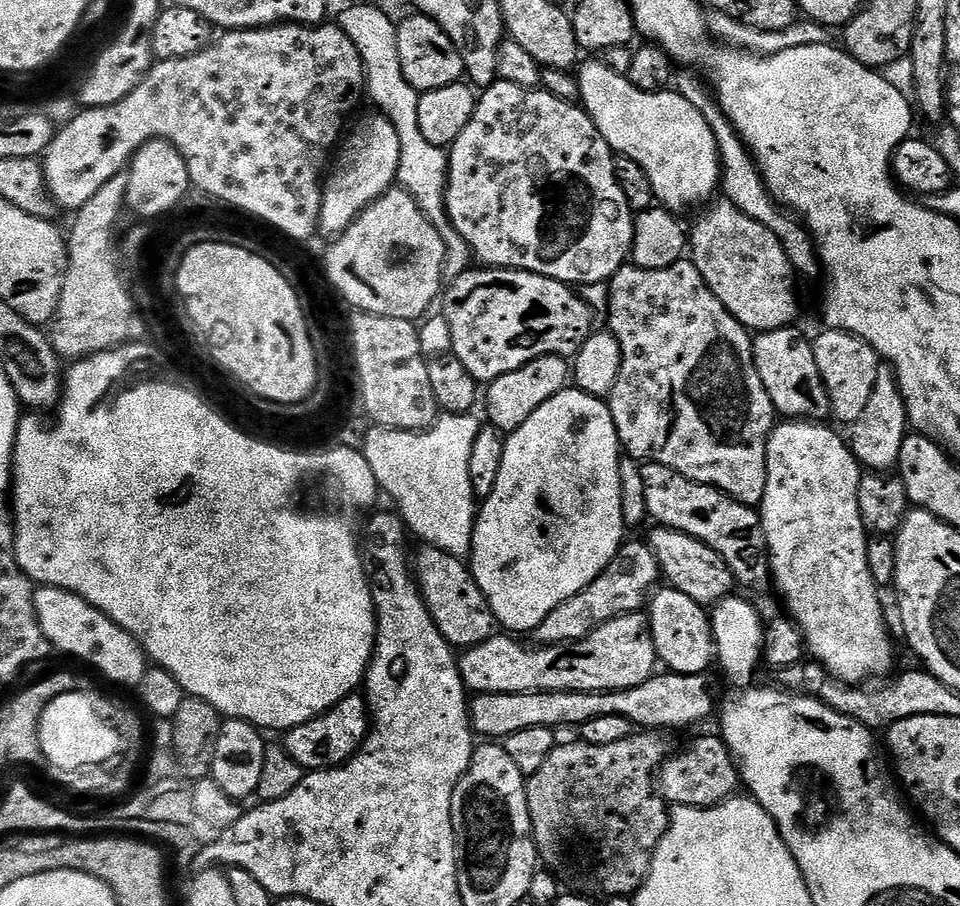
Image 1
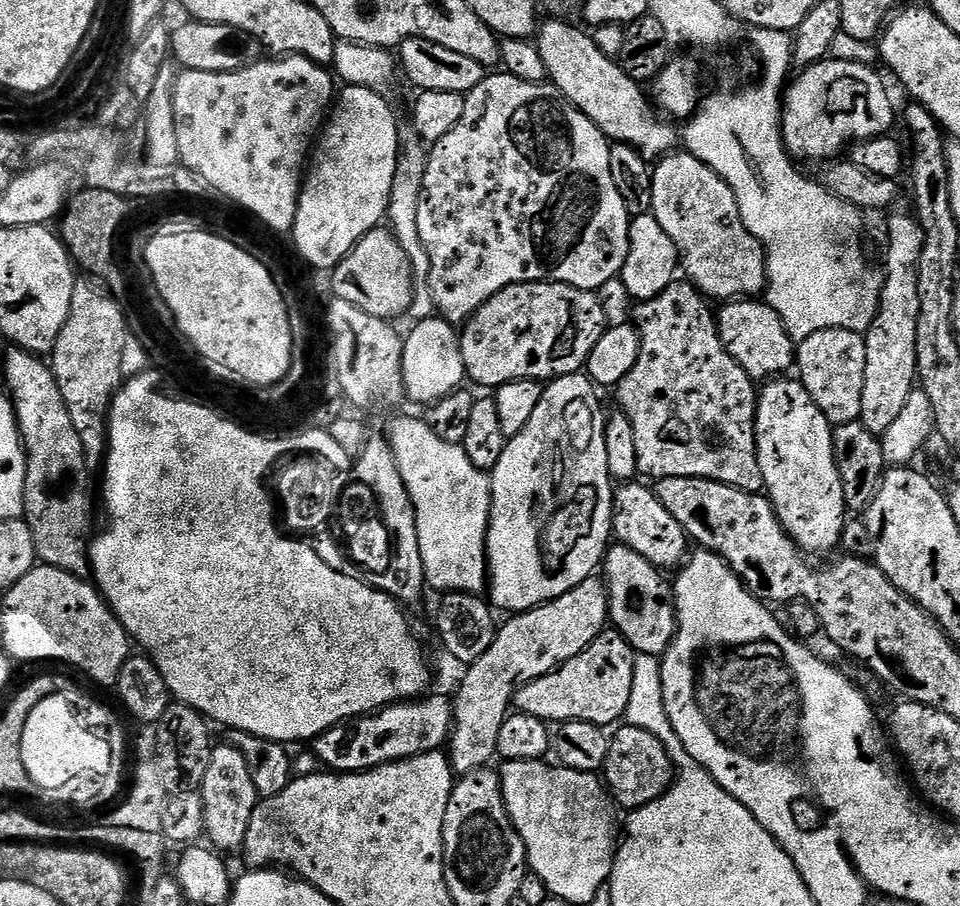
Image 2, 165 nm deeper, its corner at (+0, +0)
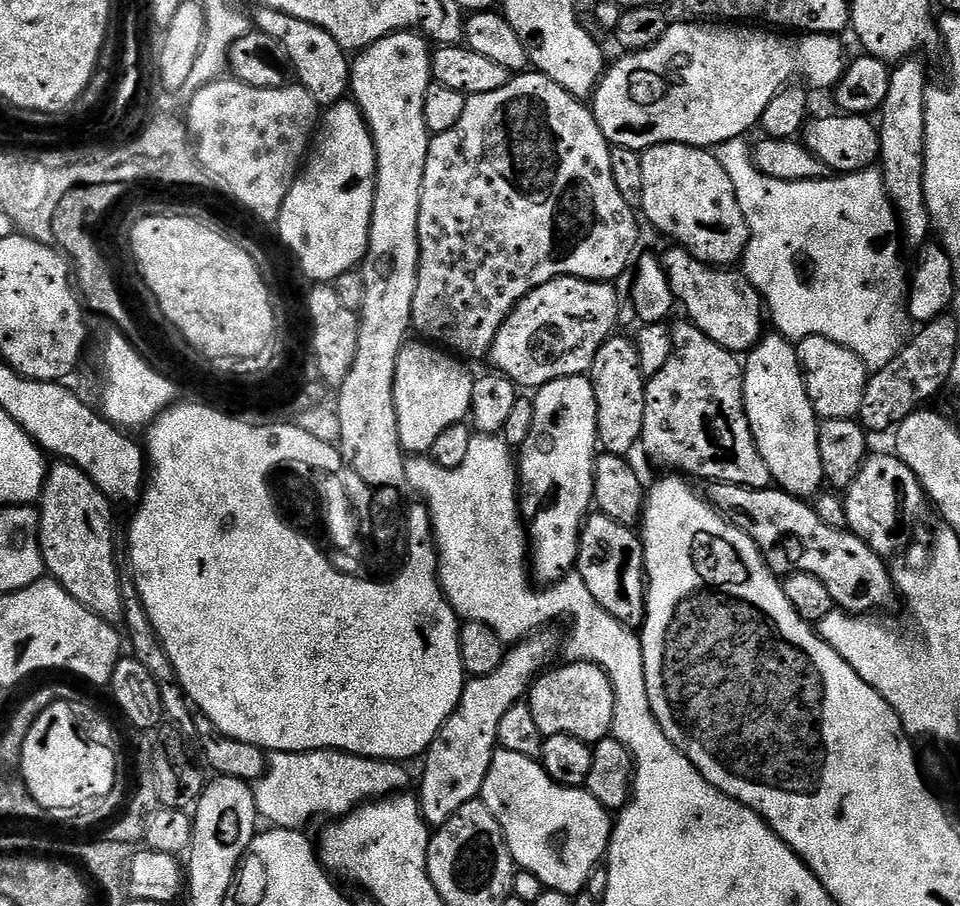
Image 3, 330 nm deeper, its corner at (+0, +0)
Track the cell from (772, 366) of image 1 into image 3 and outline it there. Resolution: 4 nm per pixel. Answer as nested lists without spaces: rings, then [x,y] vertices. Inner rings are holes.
[[[679,246],[668,247],[672,248],[668,248],[664,254],[662,253],[663,266],[675,296],[675,303],[680,308],[681,306],[684,307],[684,312],[688,315],[685,317],[709,342],[718,345],[718,347],[724,348],[733,354],[751,352],[760,337],[765,335],[766,332],[766,309],[756,287],[744,277],[743,271],[733,270],[728,266],[716,267],[711,264],[704,264],[692,257],[684,248]]]

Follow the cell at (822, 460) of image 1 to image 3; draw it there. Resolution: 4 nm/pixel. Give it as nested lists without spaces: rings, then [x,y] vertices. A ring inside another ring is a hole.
[[[765,334],[755,348],[747,353],[748,360],[742,364],[742,395],[746,418],[754,434],[754,442],[770,470],[773,481],[791,496],[812,498],[821,491],[825,483],[822,470],[822,454],[818,454],[818,430],[820,425],[814,406],[804,385],[804,372],[800,369],[796,344],[787,336]]]

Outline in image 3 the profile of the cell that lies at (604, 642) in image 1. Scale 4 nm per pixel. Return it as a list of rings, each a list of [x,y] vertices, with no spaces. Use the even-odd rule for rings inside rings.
[[[585,660],[568,662],[563,666],[565,668],[553,667],[545,671],[529,687],[526,702],[530,706],[530,714],[534,714],[538,730],[542,730],[544,736],[570,734],[570,738],[578,738],[589,746],[609,739],[616,699],[607,672]]]

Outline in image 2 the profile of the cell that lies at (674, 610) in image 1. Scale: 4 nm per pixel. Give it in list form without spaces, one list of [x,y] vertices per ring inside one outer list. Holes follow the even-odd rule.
[[[619,542],[609,547],[602,572],[608,575],[606,584],[614,597],[610,620],[615,631],[627,638],[637,653],[663,657],[664,651],[670,646],[672,635],[676,632],[674,588],[669,581],[668,584],[664,581],[665,573],[646,562],[642,554]]]

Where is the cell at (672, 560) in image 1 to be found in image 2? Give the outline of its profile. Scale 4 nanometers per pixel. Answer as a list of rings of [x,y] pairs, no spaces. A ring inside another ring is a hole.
[[[624,482],[615,489],[612,510],[612,530],[615,539],[642,554],[642,558],[646,558],[646,562],[650,562],[655,568],[679,569],[689,555],[690,537],[678,522],[678,518],[674,518],[674,514],[670,514],[670,510],[662,506],[655,491],[649,485],[647,488],[644,484],[636,483]]]

